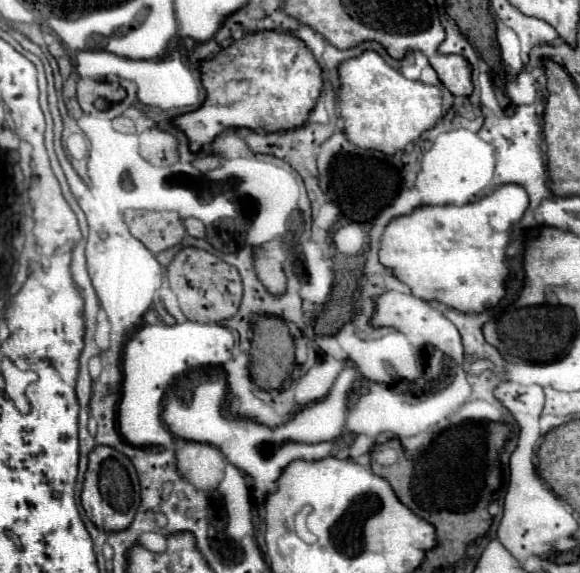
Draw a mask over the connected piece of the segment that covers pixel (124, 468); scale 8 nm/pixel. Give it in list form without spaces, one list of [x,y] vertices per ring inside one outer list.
[[[98,445],[88,457],[88,471],[84,479],[84,489],[82,489],[82,507],[86,509],[88,517],[102,529],[106,531],[122,531],[126,529],[140,503],[140,483],[134,465],[126,455],[116,451],[114,447]]]

